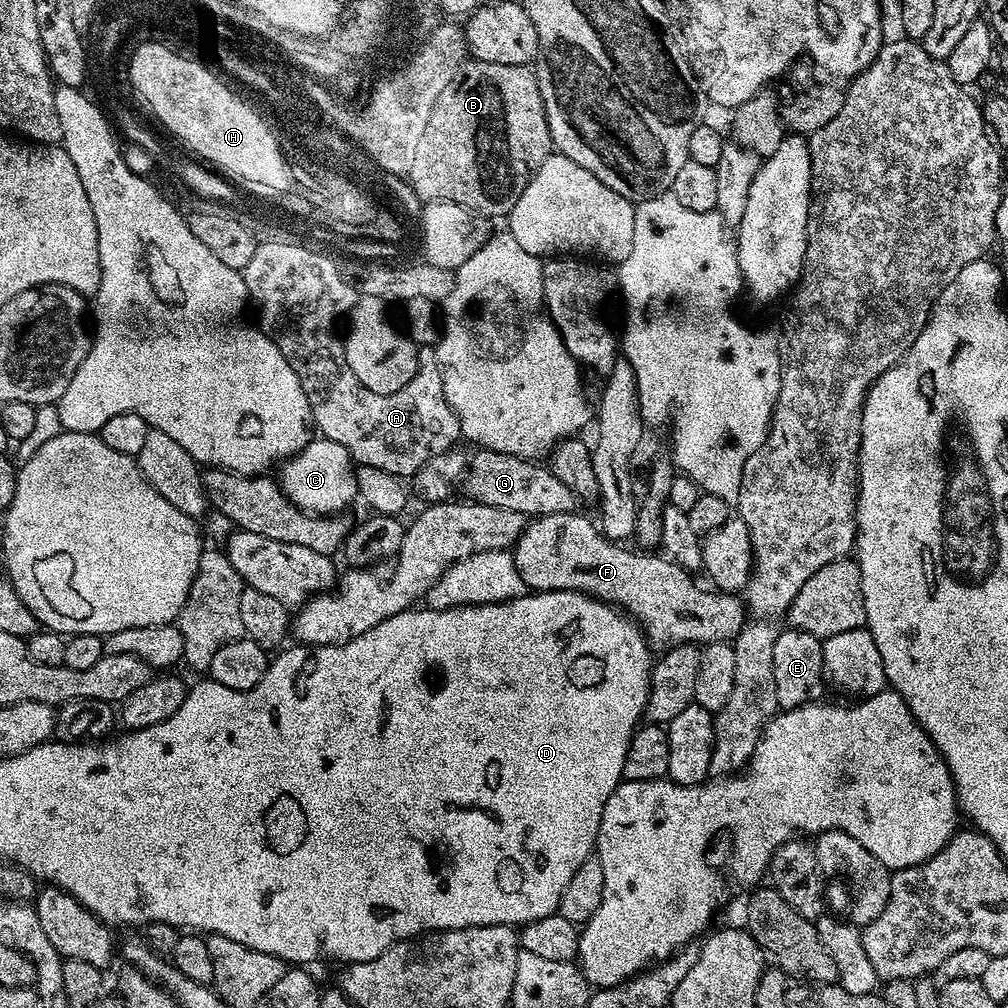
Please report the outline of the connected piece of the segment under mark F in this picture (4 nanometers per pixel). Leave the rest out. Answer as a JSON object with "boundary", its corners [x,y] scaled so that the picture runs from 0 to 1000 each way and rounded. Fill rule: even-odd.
{"boundary":[[[577,508],[542,510],[521,519],[519,530],[507,545],[521,584],[577,587],[597,595],[626,611],[655,645],[673,639],[697,641],[729,636],[740,618],[740,599],[733,590],[713,585],[697,587],[690,580],[691,572],[682,563],[655,550],[626,548],[618,539],[603,535]]]}

